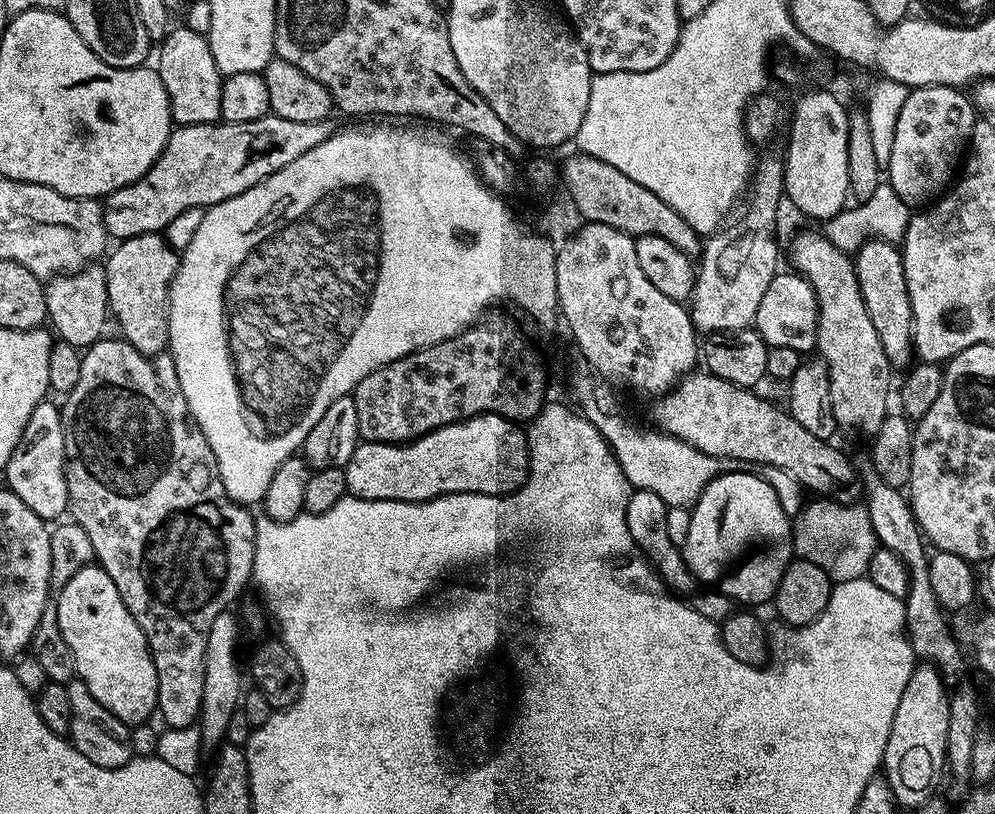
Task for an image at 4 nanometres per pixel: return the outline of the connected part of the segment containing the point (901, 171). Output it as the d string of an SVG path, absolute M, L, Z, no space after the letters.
M926 86L911 89L902 105L902 114L898 114L894 150L890 150L890 162L886 166L887 183L888 180L892 183L891 195L912 206L939 197L953 183L961 167L977 119L977 109L959 88Z

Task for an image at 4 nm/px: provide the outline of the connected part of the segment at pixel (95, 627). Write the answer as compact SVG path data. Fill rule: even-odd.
M89 566L78 570L64 588L59 589L55 597L58 606L58 626L62 630L64 647L70 653L71 663L76 664L75 675L84 681L84 685L118 718L122 723L135 726L151 721L157 711L158 702L158 674L152 661L152 651L148 648L146 638L134 622L130 610L122 602L122 594L118 594L118 586L106 574L106 570L99 566Z

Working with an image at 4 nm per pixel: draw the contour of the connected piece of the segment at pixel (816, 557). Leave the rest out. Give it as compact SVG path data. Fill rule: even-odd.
M818 498L804 506L794 528L794 542L801 557L814 561L838 582L863 577L878 547L865 509L839 504L828 498Z

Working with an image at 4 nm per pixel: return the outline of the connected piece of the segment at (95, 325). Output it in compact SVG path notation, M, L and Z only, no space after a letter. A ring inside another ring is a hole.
M93 262L76 272L51 277L44 293L48 311L47 323L59 339L65 340L70 346L86 350L105 335L104 327L110 324L110 305L103 263Z

